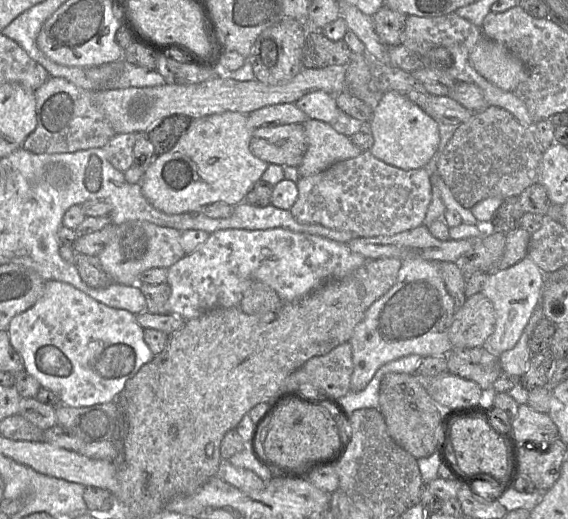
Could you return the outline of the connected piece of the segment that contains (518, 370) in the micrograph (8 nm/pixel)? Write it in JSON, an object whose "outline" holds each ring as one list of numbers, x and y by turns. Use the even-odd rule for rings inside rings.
{"outline":[[540,296,540,304,537,305,532,313,532,316,525,326,516,345,512,349,504,351,498,356,503,372,514,377,521,377,527,371,531,357,531,352,528,346,529,338,534,328,543,317]]}

